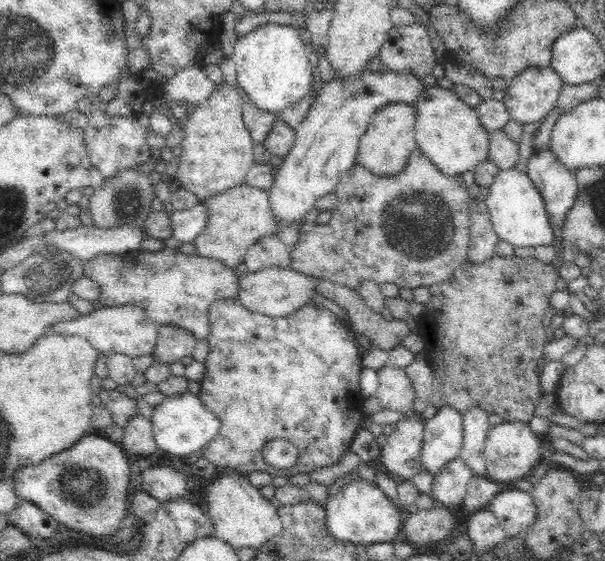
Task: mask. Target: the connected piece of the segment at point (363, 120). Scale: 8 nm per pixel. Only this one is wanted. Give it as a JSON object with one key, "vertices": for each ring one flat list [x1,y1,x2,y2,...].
{"vertices":[[385,68,382,72,360,72,348,78,333,78,323,83,321,91,313,98,305,119,295,130,295,138,290,152,283,157,278,170,274,173,274,184,270,190,270,213,276,223,292,225,304,222,306,213,317,209,316,202,329,193,334,193,340,180,357,160,358,147,362,134,364,134,371,116,383,106,390,103,414,104,425,90,422,78,412,72,390,72]]}

